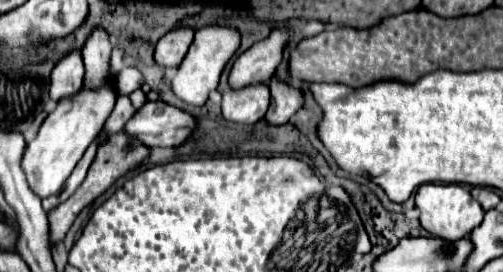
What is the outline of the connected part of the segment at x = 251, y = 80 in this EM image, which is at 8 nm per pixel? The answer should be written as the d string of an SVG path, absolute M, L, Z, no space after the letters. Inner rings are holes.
M272 30L272 34L244 54L240 54L230 70L228 88L240 90L268 82L282 60L282 48L288 44L288 34L282 30Z

